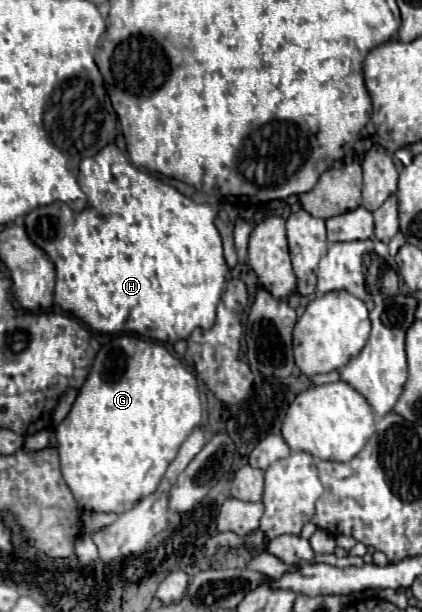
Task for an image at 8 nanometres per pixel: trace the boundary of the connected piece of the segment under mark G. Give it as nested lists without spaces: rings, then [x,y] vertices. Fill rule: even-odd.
[[[118,335],[98,351],[86,385],[78,391],[66,419],[54,429],[62,477],[80,509],[94,513],[126,513],[134,503],[158,489],[180,445],[198,423],[202,423],[202,403],[194,373],[160,343],[144,341],[134,335]]]

